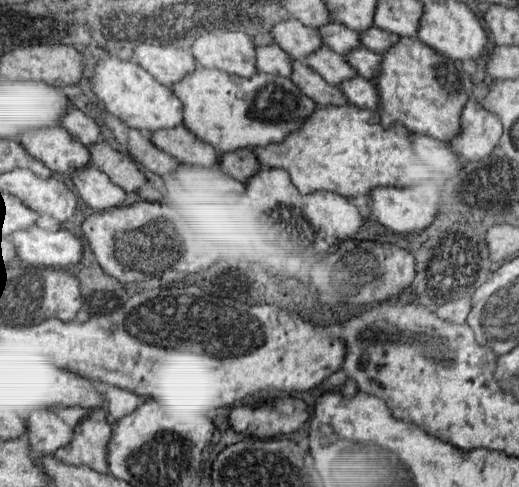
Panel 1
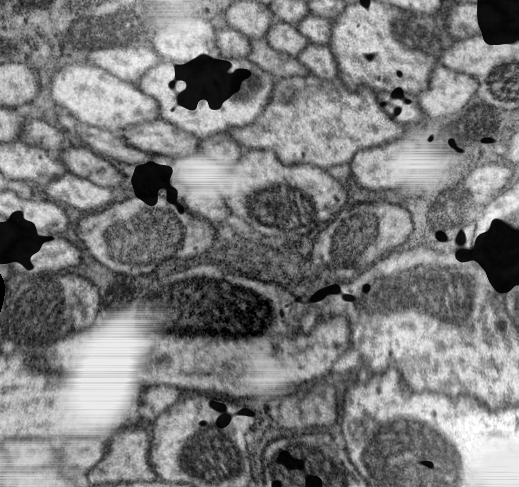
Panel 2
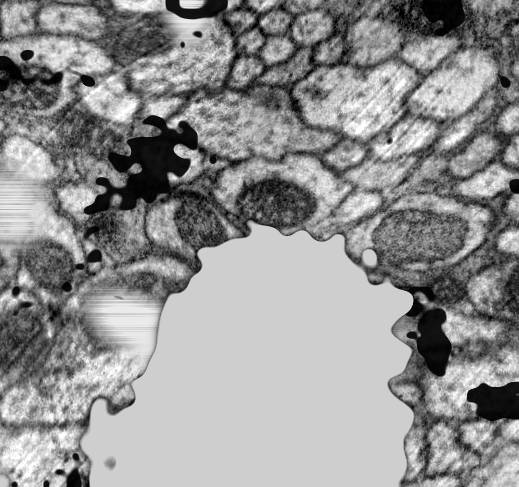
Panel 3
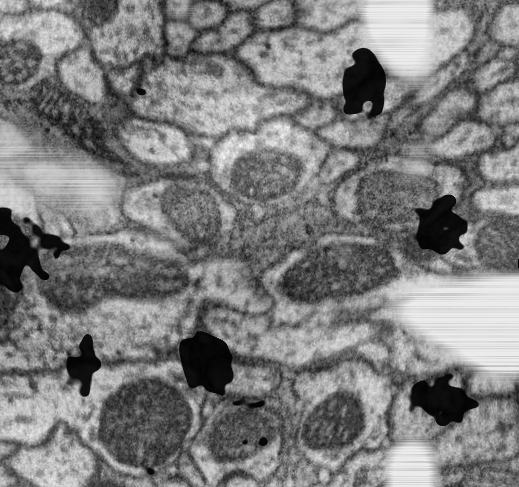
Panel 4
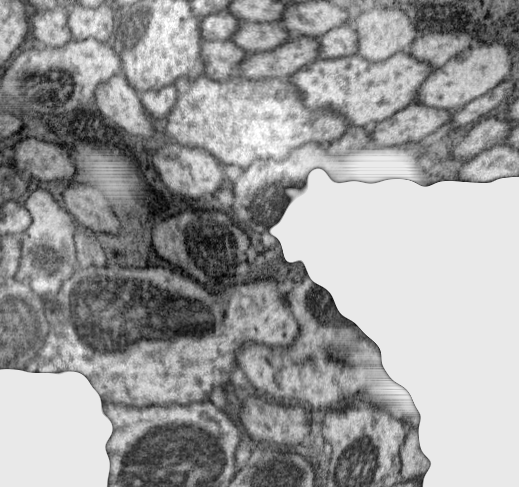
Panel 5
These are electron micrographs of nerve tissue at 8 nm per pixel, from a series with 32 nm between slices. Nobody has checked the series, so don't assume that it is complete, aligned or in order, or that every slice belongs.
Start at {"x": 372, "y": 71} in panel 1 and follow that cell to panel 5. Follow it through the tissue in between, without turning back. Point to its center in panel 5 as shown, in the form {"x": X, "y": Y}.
{"x": 217, "y": 26}

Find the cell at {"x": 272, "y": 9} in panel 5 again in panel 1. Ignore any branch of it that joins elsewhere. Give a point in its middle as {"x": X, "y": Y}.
{"x": 336, "y": 36}

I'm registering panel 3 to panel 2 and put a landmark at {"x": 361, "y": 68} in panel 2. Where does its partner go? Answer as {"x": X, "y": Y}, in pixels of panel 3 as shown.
{"x": 200, "y": 76}

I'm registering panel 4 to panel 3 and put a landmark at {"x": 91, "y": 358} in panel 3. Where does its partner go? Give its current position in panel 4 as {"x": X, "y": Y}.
{"x": 57, "y": 315}

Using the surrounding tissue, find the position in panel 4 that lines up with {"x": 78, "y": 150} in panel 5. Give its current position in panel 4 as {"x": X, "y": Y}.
{"x": 42, "y": 126}

